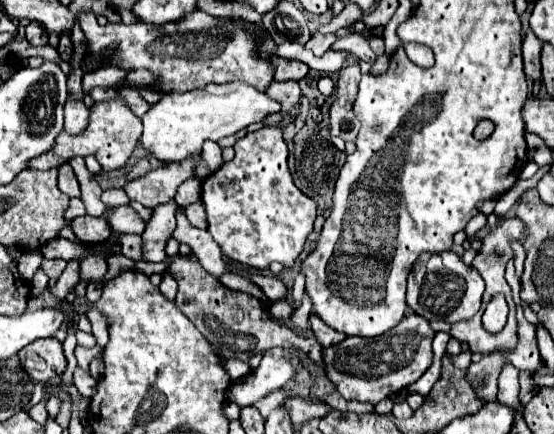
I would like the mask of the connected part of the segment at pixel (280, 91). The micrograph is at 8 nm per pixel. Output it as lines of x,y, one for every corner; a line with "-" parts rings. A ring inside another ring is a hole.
272,81
268,85
266,93
270,97
274,97
274,101
278,101
282,105
282,113
278,113
278,117
268,117
264,121
266,125
276,125
300,101
300,85
298,85
298,81

